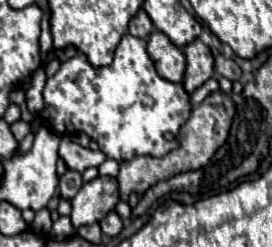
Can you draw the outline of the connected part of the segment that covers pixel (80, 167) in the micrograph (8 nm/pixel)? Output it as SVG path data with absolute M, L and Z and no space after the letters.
M64 137L60 145L60 157L68 169L74 169L78 173L84 173L88 167L98 167L106 159L102 151L92 151L82 145L76 145L68 137Z

